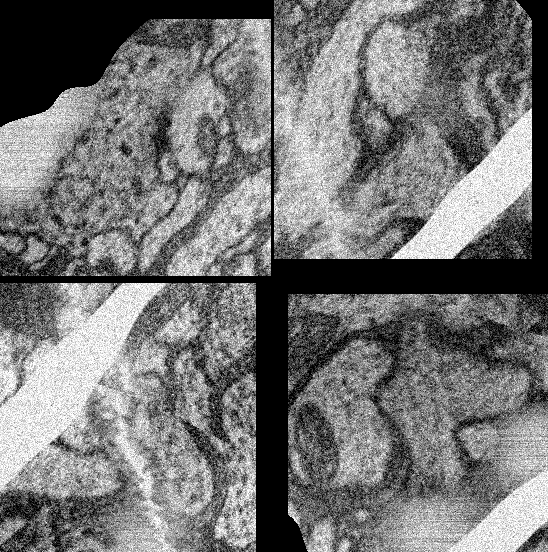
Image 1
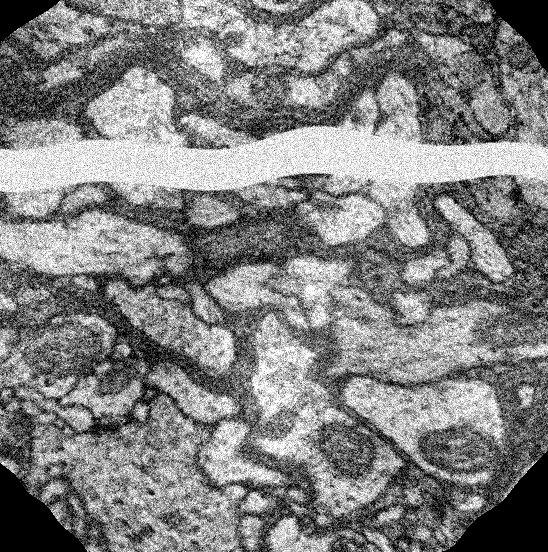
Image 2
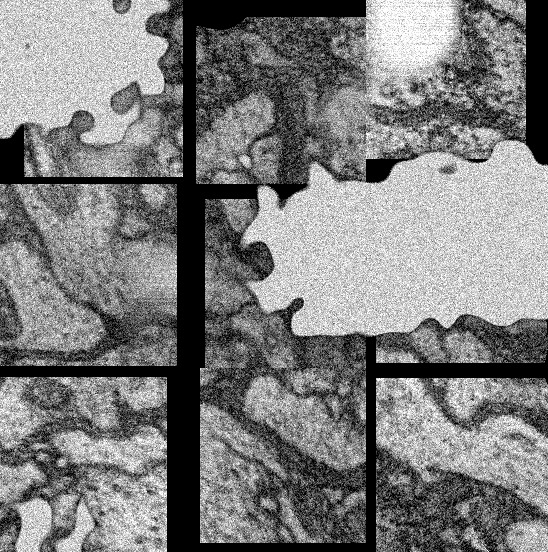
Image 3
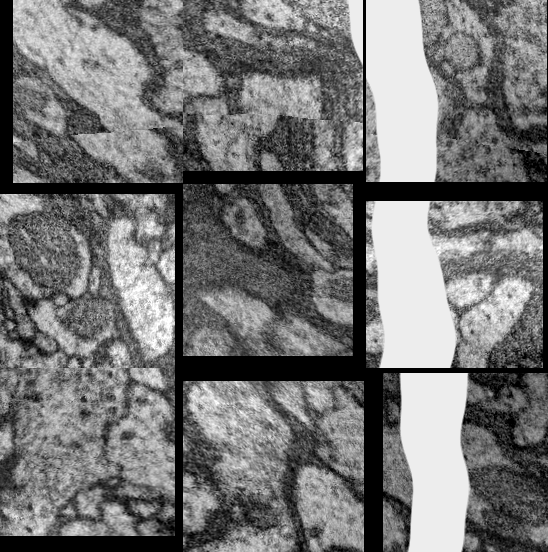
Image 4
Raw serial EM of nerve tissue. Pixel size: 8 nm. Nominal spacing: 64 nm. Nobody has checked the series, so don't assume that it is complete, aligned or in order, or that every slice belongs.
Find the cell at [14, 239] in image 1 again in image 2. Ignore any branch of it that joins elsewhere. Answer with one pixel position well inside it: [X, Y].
[251, 529]

